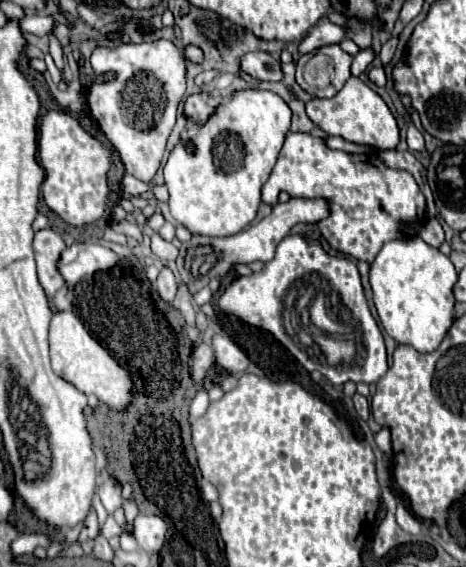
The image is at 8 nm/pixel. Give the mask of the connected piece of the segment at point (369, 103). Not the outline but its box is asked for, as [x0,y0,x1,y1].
[306,77,400,149]

